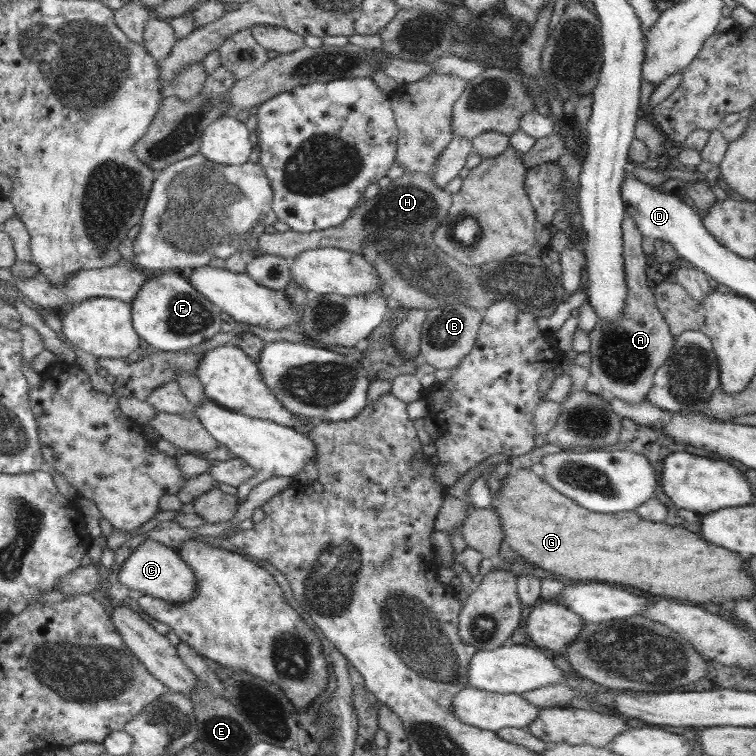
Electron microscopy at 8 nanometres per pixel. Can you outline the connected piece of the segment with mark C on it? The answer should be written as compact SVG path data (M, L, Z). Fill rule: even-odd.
M151 538L140 543L130 554L117 575L119 581L130 590L140 590L146 595L170 603L188 602L197 595L194 571L184 562L177 551Z

